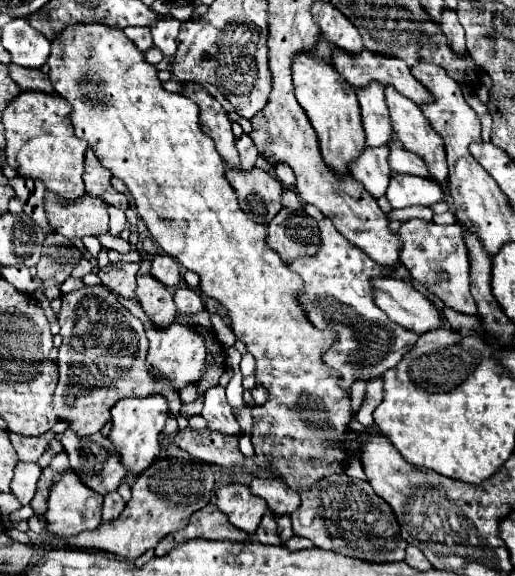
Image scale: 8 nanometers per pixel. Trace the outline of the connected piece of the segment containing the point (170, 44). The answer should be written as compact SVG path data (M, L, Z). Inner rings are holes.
M169 19L169 21L157 21L153 27L151 27L151 35L153 35L153 41L155 45L163 51L163 55L167 57L173 57L175 55L175 49L177 49L177 33L179 33L179 27L181 23L177 19Z

